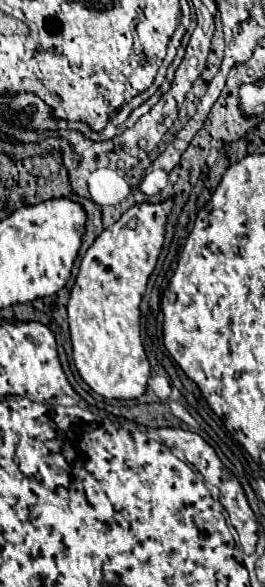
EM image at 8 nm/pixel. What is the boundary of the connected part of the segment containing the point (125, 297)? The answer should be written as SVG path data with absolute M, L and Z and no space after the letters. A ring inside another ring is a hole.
M167 200L129 208L91 244L71 288L67 314L73 362L79 376L103 398L133 400L147 390L149 360L139 336L139 304L163 246L165 220L171 206L171 200Z

